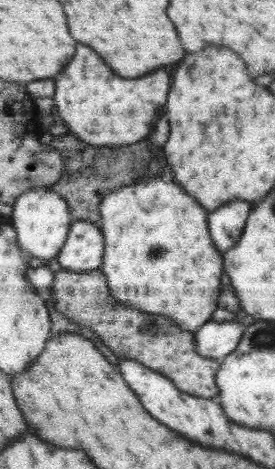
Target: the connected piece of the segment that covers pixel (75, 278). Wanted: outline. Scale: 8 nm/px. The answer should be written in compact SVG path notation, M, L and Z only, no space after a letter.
M101 269L77 273L56 272L52 284L52 300L58 312L76 324L96 332L100 340L121 359L134 359L145 367L167 376L180 391L212 399L218 395L216 372L221 360L196 353L195 336L192 331L178 328L168 316L146 313L128 308L116 300L108 291L108 283Z

